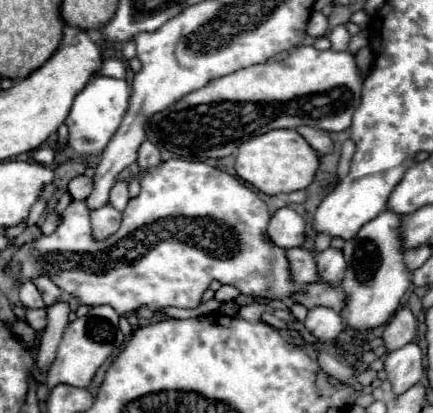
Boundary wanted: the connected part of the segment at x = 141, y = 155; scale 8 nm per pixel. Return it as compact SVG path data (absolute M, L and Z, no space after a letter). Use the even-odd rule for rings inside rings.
M145 141L141 147L139 147L139 153L137 153L137 165L141 171L147 171L147 169L153 169L161 163L161 153L159 153L159 147L153 145L151 141Z

